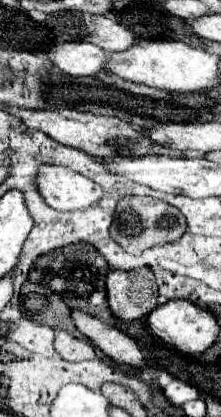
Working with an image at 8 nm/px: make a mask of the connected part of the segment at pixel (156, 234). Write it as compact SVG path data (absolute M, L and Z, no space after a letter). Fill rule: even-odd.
M124 196L116 206L114 222L110 226L112 238L130 254L140 254L146 248L174 242L184 232L186 232L186 218L180 214L180 210L162 200L150 198L150 196L144 196L144 198L142 196Z

